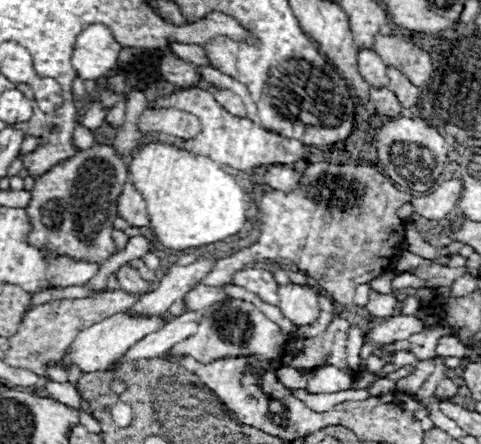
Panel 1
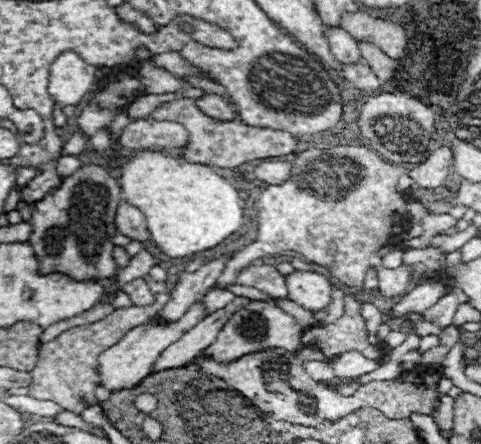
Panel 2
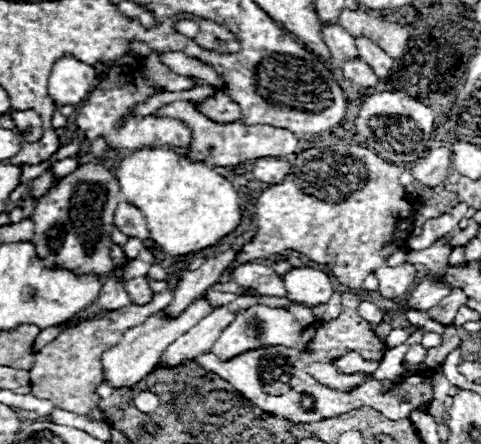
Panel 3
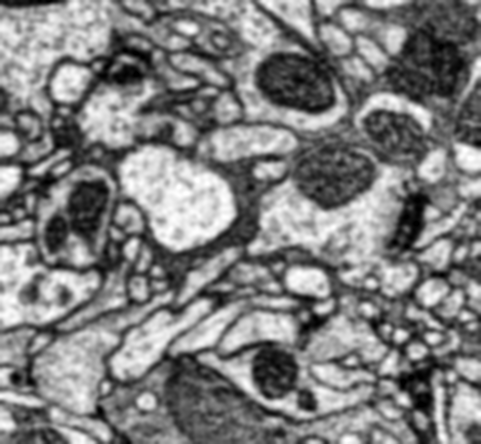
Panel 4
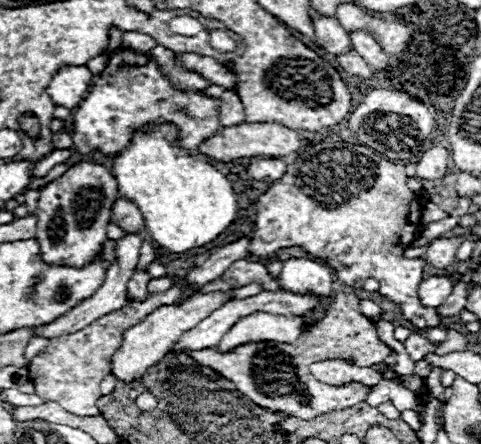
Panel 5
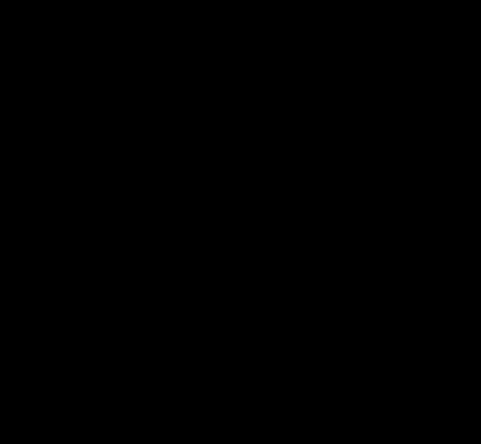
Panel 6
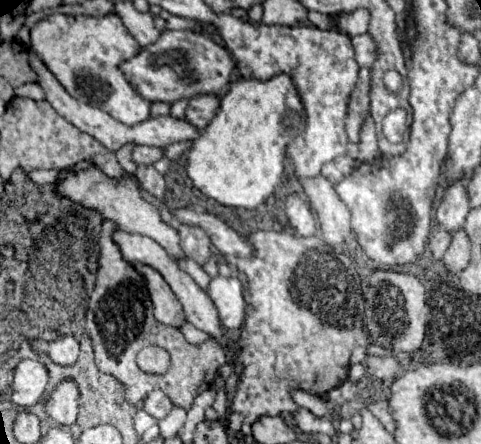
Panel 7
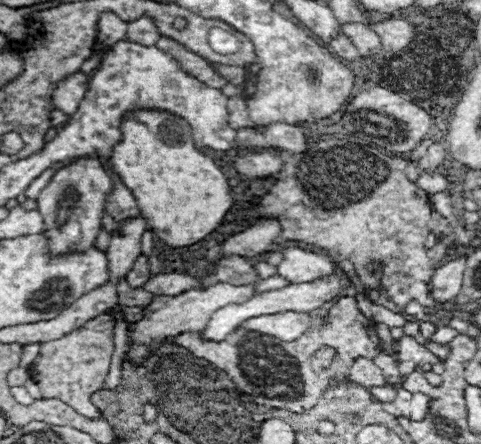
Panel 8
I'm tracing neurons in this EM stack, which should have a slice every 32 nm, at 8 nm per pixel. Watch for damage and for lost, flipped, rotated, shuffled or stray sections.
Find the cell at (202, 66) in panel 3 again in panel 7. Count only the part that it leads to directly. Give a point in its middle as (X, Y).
(368, 151)

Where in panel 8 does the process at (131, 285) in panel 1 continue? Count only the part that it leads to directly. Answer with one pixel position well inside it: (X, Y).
(140, 275)

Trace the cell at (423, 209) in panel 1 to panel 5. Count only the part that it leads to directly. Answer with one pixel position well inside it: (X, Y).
(433, 166)

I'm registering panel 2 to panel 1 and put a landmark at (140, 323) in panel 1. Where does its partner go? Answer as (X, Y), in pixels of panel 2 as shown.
(157, 337)

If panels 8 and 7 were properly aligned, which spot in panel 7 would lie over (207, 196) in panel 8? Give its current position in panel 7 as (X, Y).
(249, 180)

